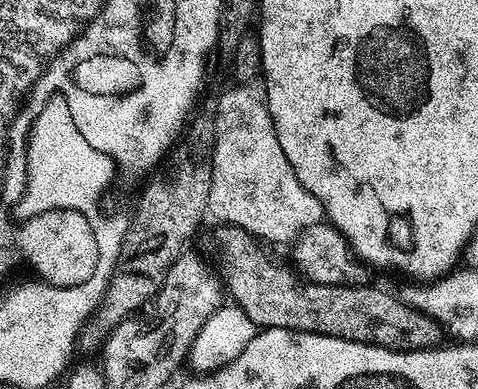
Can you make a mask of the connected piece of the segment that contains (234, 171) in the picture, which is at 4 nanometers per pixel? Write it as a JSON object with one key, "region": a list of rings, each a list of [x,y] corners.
{"region":[[[241,81],[217,99],[213,120],[213,172],[209,190],[210,216],[226,219],[250,236],[273,239],[280,231],[299,233],[302,228],[322,222],[321,203],[295,177],[295,169],[279,149],[275,125],[271,121],[264,86],[257,81]]]}

